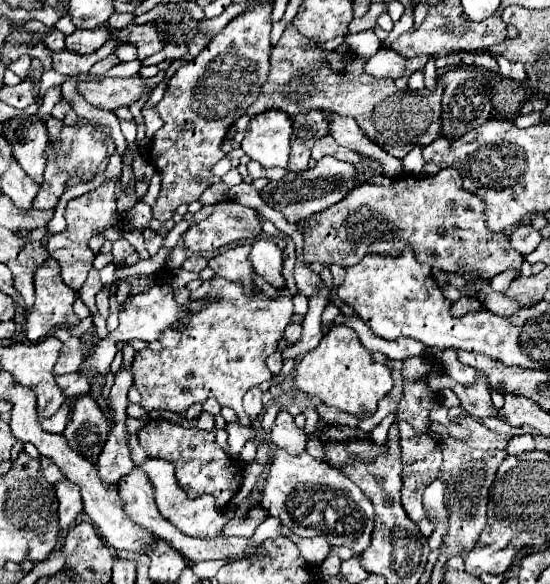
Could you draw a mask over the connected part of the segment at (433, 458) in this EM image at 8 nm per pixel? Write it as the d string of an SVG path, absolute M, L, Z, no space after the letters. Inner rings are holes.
M407 422L399 424L399 444L401 444L401 458L403 458L403 488L401 488L403 508L409 514L409 518L419 526L421 534L425 538L429 538L435 530L435 524L425 516L421 494L437 478L437 472L439 472L439 466L441 466L441 446L429 434L417 436L415 430Z

